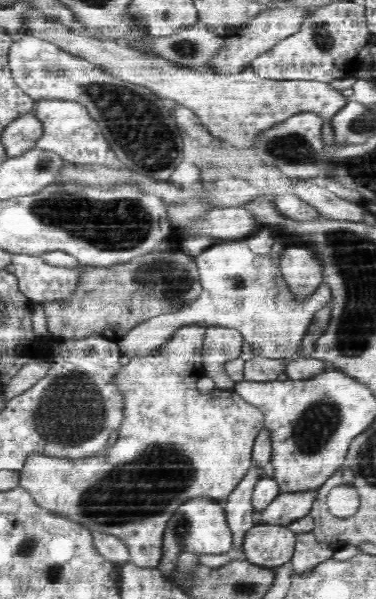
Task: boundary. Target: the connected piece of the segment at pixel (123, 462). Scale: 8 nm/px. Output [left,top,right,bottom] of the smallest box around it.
[19,325,264,568]

